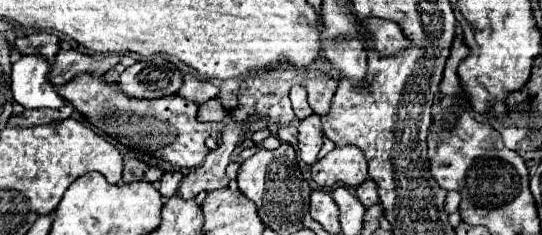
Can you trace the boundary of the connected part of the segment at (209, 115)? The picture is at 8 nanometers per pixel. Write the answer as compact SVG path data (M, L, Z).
M211 98L211 100L203 102L203 104L199 104L199 114L197 114L197 118L203 120L203 122L219 122L219 120L225 118L225 114L227 114L227 112L225 112L225 108L221 106L219 98Z

